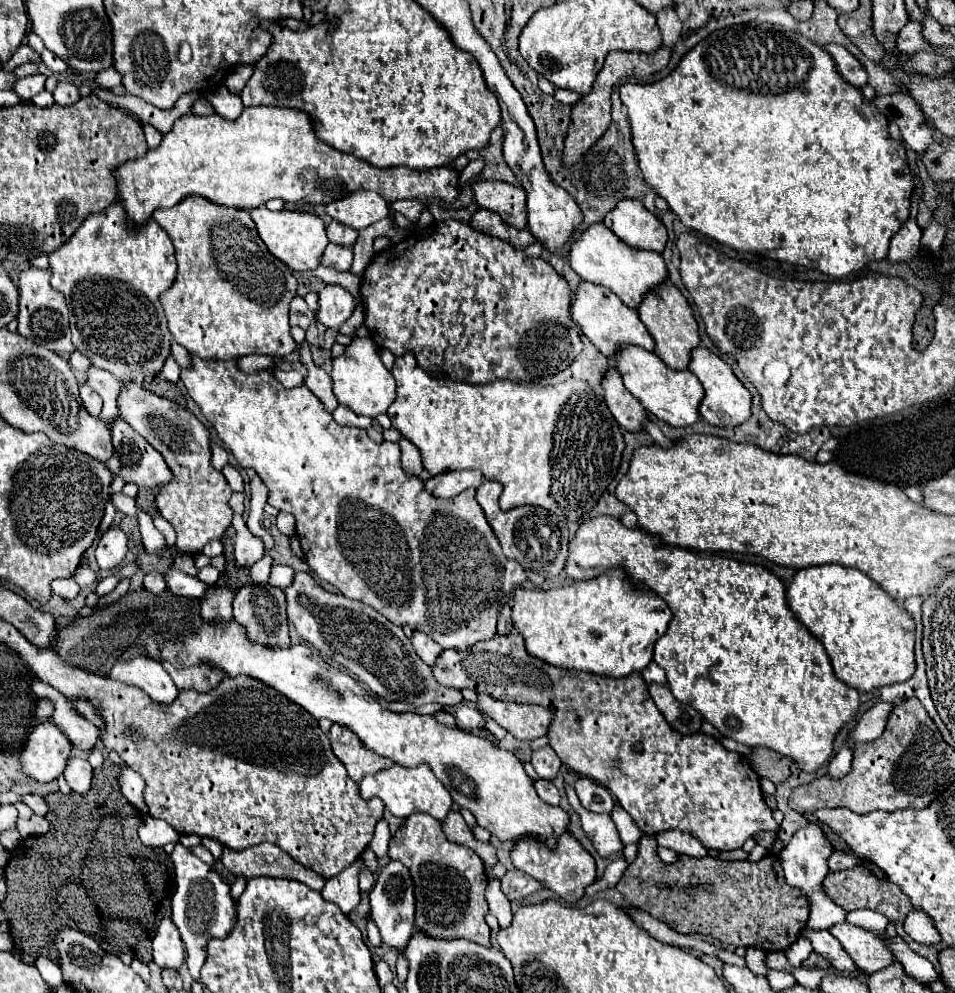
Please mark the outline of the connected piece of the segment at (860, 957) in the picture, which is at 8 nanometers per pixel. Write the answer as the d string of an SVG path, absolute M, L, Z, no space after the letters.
M840 923L838 927L832 927L830 933L840 941L854 963L868 975L884 969L894 961L894 955L884 947L884 943L880 939L874 939L874 935L862 931L860 927Z

